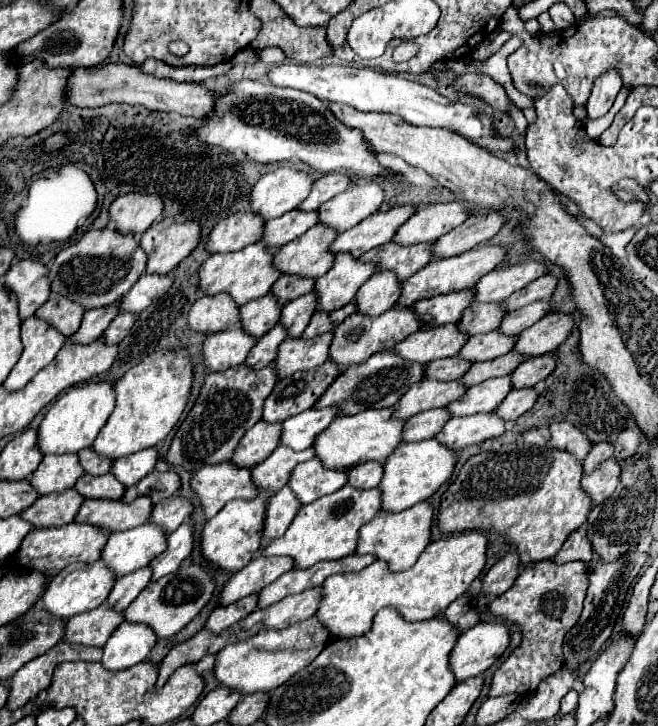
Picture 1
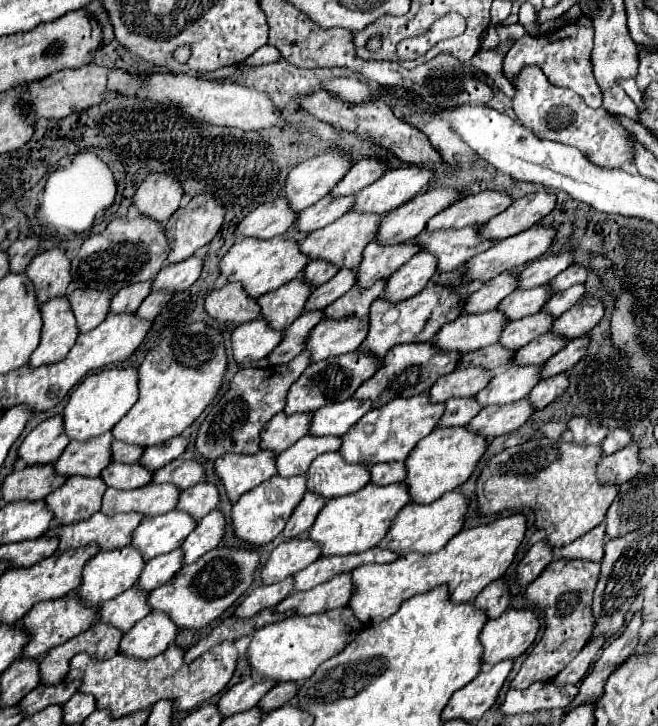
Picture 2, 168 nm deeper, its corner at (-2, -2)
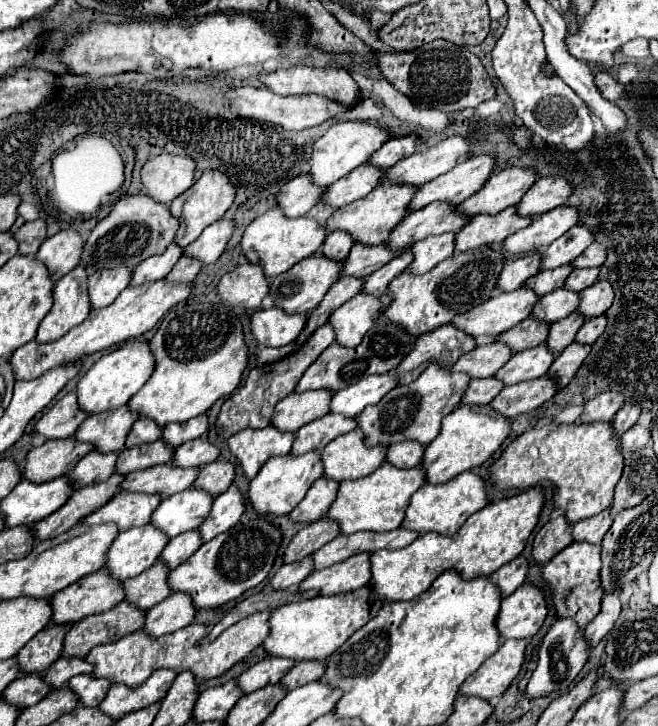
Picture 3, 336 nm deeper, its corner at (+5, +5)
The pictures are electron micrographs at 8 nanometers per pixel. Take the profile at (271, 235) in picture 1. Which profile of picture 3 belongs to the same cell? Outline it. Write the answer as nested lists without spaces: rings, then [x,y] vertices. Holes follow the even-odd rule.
[[[363,164],[355,168],[351,174],[341,178],[339,182],[327,186],[327,192],[323,194],[321,202],[327,202],[329,206],[347,206],[363,196],[367,196],[375,186],[381,184],[383,170],[375,170],[375,166]]]

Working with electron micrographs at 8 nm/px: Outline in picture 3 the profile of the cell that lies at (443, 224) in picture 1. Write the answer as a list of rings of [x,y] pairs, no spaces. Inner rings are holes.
[[[513,166],[505,168],[497,174],[493,174],[483,190],[473,194],[459,206],[461,210],[469,214],[491,214],[505,210],[509,206],[515,206],[519,198],[535,184],[537,172],[535,168],[523,168],[523,166]]]

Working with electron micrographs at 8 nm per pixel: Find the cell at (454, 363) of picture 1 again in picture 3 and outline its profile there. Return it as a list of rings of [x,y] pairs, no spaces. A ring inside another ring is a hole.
[[[527,318],[523,322],[519,322],[515,328],[501,334],[497,340],[509,344],[515,352],[521,352],[521,350],[539,346],[539,344],[545,344],[549,326],[551,326],[551,322],[539,322],[537,318]]]

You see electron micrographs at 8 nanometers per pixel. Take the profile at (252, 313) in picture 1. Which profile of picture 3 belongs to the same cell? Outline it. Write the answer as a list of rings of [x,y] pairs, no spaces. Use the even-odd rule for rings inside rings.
[[[313,254],[313,256],[297,262],[297,266],[293,266],[291,270],[275,276],[271,280],[271,292],[269,294],[275,298],[275,306],[283,308],[285,312],[305,314],[305,312],[313,310],[323,300],[323,294],[327,294],[327,290],[341,278],[341,270],[343,270],[343,262],[331,260],[323,254]]]

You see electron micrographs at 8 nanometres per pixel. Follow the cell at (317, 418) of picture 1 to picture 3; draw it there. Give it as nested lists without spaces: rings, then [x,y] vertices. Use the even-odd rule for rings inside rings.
[[[391,374],[361,378],[357,384],[335,392],[331,400],[331,412],[339,412],[343,416],[357,416],[363,412],[365,406],[377,404],[395,386],[397,378],[393,378]]]

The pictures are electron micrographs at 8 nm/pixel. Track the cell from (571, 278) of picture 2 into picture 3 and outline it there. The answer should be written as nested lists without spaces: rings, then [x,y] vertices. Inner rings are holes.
[[[593,242],[577,260],[575,268],[591,268],[591,266],[601,266],[607,258],[607,248],[599,242]]]

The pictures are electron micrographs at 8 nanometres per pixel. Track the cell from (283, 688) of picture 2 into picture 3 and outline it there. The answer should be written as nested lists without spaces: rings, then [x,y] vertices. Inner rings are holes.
[[[297,662],[287,674],[285,678],[281,680],[281,684],[285,684],[289,690],[293,688],[299,688],[307,682],[313,682],[313,680],[319,680],[323,676],[323,670],[325,670],[325,662]]]

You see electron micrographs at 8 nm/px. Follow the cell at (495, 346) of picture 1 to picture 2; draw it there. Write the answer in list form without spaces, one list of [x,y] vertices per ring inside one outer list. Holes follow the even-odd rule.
[[[540,311],[540,313],[534,313],[530,317],[524,317],[524,319],[518,319],[518,321],[508,321],[504,325],[504,331],[498,339],[498,343],[504,347],[504,349],[520,349],[522,345],[534,341],[536,337],[548,333],[548,329],[552,327],[552,321],[554,317]]]

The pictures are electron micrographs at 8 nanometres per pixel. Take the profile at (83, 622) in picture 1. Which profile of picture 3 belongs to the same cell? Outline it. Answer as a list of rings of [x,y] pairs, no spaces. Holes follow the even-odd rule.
[[[157,562],[143,574],[125,580],[123,582],[123,588],[127,592],[125,600],[143,610],[149,610],[151,606],[159,604],[173,592],[171,586],[167,586],[169,572],[171,572],[169,566],[163,566],[163,562]]]

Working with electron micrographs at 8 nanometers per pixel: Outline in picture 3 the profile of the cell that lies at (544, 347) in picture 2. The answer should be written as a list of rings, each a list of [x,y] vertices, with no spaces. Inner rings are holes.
[[[573,312],[569,314],[567,318],[555,322],[551,328],[549,328],[549,338],[547,338],[547,346],[553,350],[553,352],[563,352],[569,344],[573,344],[575,340],[575,334],[579,332],[579,328],[583,326],[585,322],[585,316],[579,314],[579,312]]]

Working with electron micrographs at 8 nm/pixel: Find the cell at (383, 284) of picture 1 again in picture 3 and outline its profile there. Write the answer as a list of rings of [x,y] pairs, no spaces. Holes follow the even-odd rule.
[[[447,232],[447,234],[437,234],[431,238],[425,238],[421,242],[415,242],[411,248],[411,254],[415,256],[415,260],[411,262],[411,266],[407,268],[413,274],[423,274],[427,270],[431,270],[433,266],[437,266],[439,262],[443,262],[445,258],[449,258],[455,250],[455,234]]]

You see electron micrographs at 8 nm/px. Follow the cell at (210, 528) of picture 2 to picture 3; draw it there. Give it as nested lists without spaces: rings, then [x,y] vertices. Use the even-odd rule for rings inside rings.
[[[231,484],[227,492],[223,492],[221,496],[215,498],[213,502],[213,510],[209,514],[209,518],[201,524],[199,532],[203,536],[203,540],[211,540],[221,532],[227,532],[231,526],[235,526],[239,522],[239,518],[245,512],[245,498],[241,494],[241,490]]]

